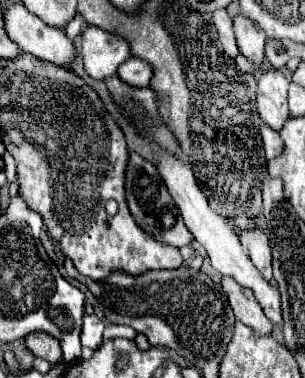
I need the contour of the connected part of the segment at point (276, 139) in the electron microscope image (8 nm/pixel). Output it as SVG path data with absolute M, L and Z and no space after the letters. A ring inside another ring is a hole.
M262 125L260 127L260 135L264 139L264 151L266 151L266 159L276 159L278 155L282 155L282 139L280 139L280 133L276 133L274 129L270 129L268 125Z

